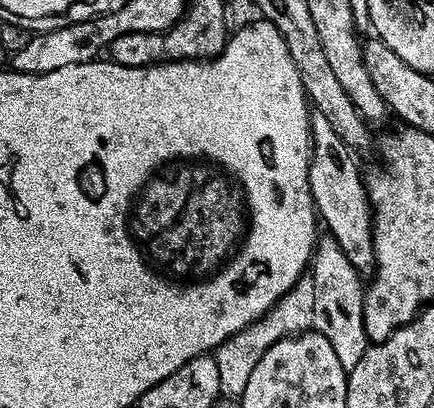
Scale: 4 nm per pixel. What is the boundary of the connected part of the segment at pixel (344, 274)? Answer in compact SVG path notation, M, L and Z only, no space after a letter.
M329 233L317 238L316 248L310 262L310 276L314 283L314 319L315 332L328 339L342 363L344 369L350 370L362 359L369 347L365 335L364 323L364 283L360 281L359 270L353 267L341 245Z

